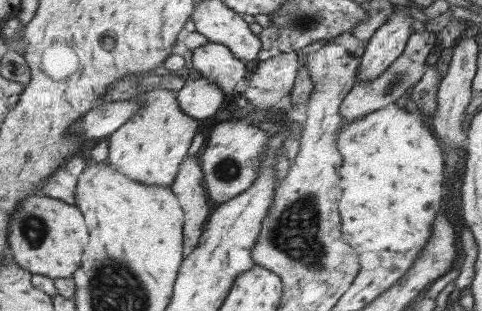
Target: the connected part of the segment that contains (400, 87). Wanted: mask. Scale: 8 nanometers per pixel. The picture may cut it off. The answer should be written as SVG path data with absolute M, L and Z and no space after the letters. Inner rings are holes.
M426 30L421 33L411 33L404 51L389 68L385 69L385 72L381 76L377 76L375 80L360 80L360 82L355 82L340 106L341 117L345 123L375 112L382 106L395 103L405 92L410 92L411 88L419 82L419 79L426 71L425 59L429 56L431 48L437 46L435 38L436 33Z

